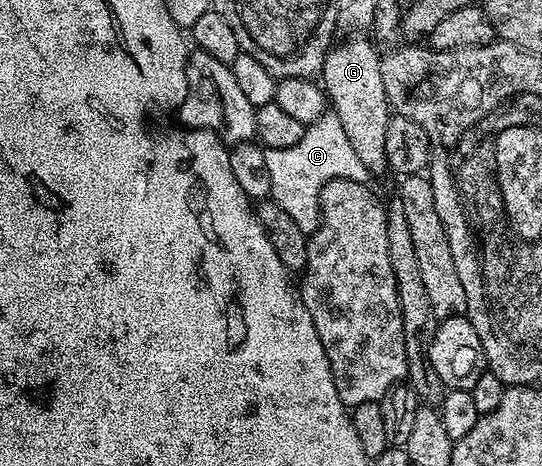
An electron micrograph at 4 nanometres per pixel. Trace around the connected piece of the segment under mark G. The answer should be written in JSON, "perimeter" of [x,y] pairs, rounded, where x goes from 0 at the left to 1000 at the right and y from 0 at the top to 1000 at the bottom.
{"perimeter":[[[649,73],[607,103],[598,127],[594,187],[603,204],[609,236],[631,262],[631,279],[638,279],[638,296],[646,305],[661,339],[668,339],[668,356],[683,373],[718,367],[712,339],[712,270],[720,255],[720,225],[712,210],[712,185],[705,185],[705,150],[701,148],[703,114],[694,112],[690,97],[672,73]]]}

